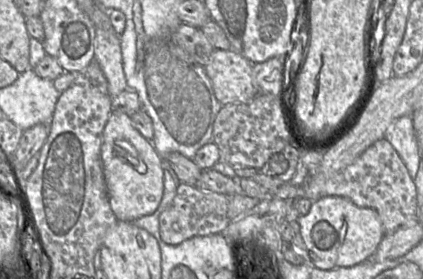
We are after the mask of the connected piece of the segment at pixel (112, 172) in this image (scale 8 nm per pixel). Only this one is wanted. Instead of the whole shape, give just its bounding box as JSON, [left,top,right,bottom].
[100,110,164,221]

